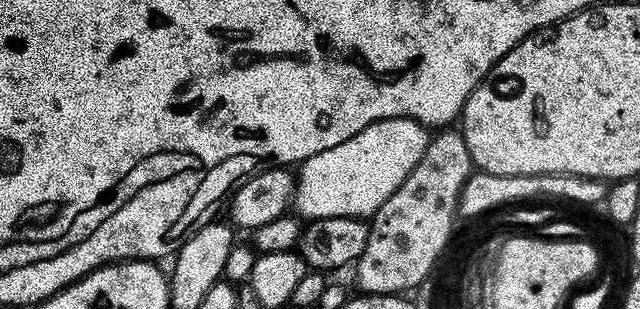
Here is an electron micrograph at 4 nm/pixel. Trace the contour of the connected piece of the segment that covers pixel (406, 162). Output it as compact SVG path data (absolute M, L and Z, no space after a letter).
M389 118L365 126L353 138L298 165L293 208L304 221L358 216L370 218L409 178L427 149L428 129L409 118Z

